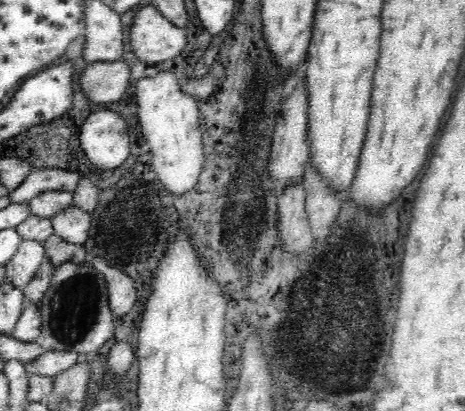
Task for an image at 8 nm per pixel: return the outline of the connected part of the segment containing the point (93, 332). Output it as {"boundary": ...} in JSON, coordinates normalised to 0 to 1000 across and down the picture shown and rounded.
{"boundary":[[[138,637],[118,650],[108,701],[84,735],[90,798],[77,835],[97,854],[163,854],[174,869],[215,852],[245,818],[245,766],[232,742],[224,667],[198,642]]]}

